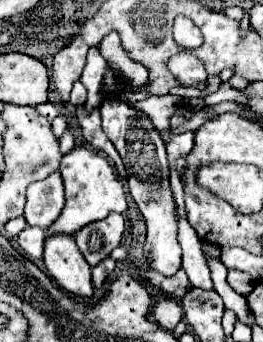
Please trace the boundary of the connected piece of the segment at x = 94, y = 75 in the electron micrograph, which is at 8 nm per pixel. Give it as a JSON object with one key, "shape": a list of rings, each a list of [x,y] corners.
{"shape":[[[90,48],[88,52],[88,62],[82,72],[80,82],[88,88],[88,100],[86,100],[86,110],[92,112],[102,104],[100,90],[102,90],[102,76],[106,72],[106,60],[102,58],[98,48]]]}

